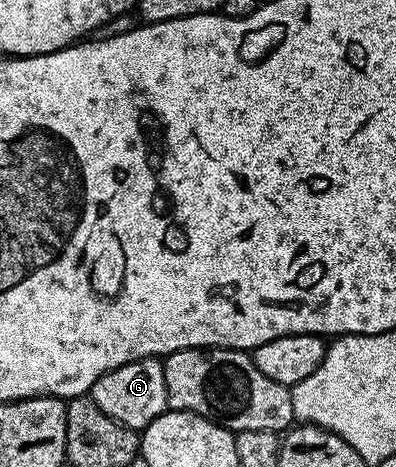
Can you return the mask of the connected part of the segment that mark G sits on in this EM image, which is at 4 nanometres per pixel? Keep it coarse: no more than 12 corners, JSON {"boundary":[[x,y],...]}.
{"boundary":[[139,358],[92,385],[106,416],[142,432],[168,409],[160,358]]}

